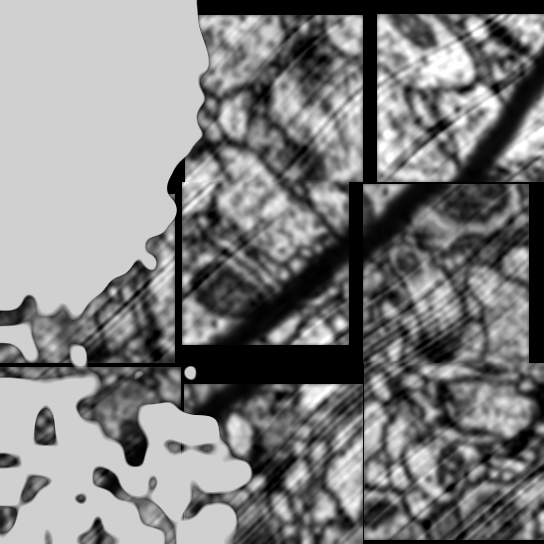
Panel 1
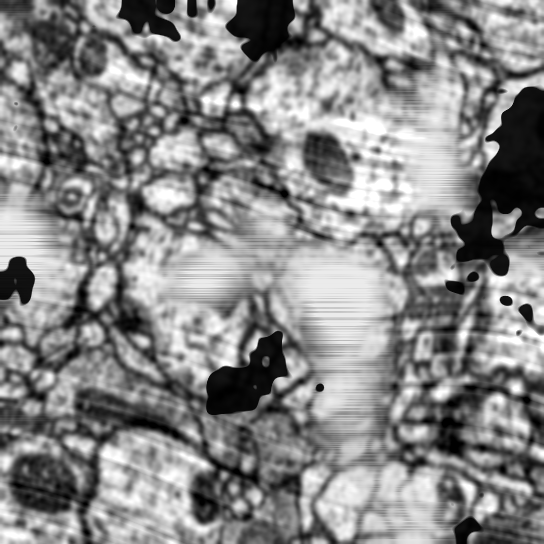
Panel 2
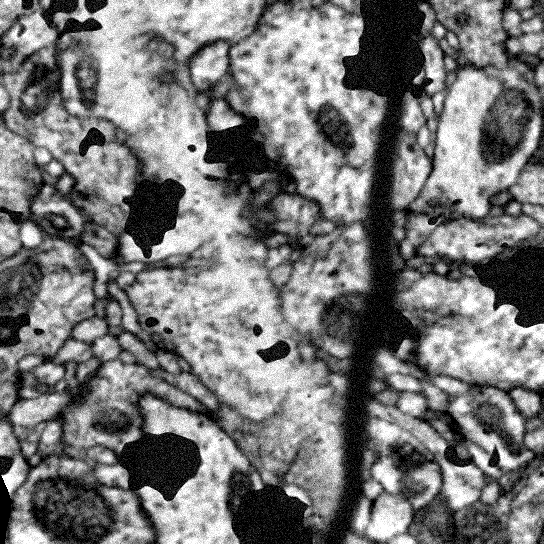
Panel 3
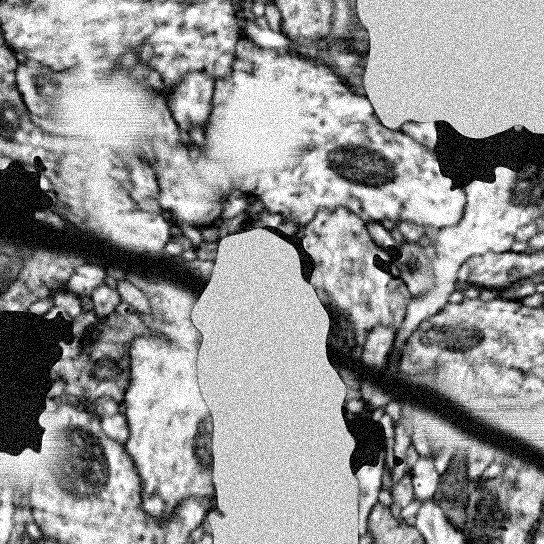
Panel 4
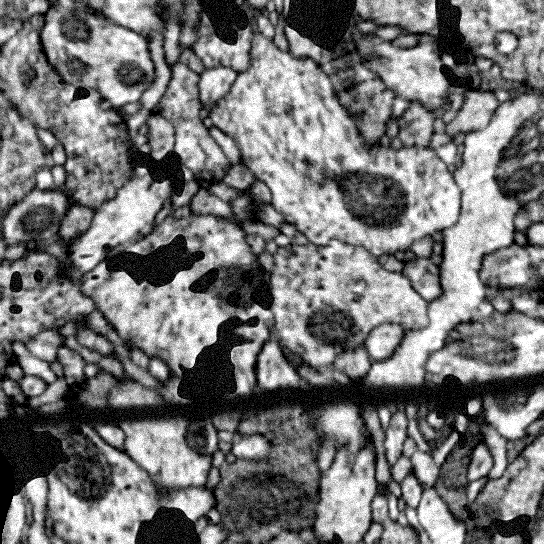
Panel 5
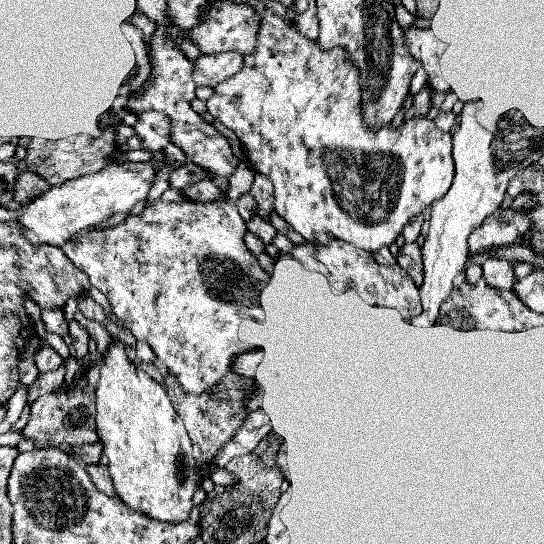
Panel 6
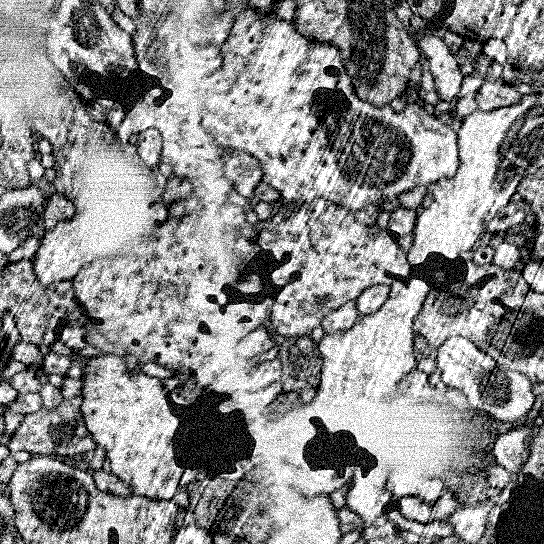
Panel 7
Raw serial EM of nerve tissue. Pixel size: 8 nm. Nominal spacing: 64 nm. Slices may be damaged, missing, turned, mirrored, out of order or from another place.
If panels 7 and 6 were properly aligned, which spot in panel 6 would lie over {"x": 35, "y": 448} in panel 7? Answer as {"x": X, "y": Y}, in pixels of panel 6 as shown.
{"x": 40, "y": 435}

